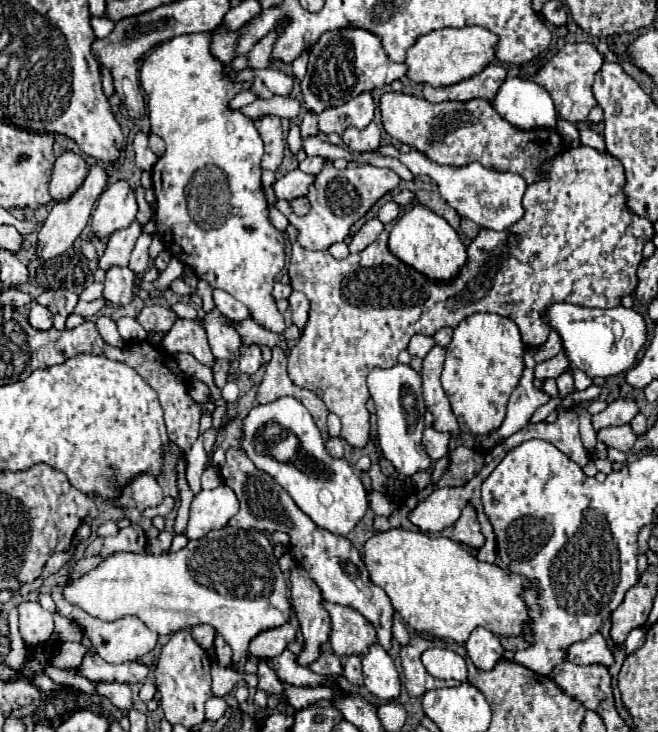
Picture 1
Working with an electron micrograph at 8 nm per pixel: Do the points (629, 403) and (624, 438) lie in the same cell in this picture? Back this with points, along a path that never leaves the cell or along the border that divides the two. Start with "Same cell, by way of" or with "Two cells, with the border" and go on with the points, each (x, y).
Two cells, with the border (596, 431), (601, 430), (601, 428), (630, 424)

